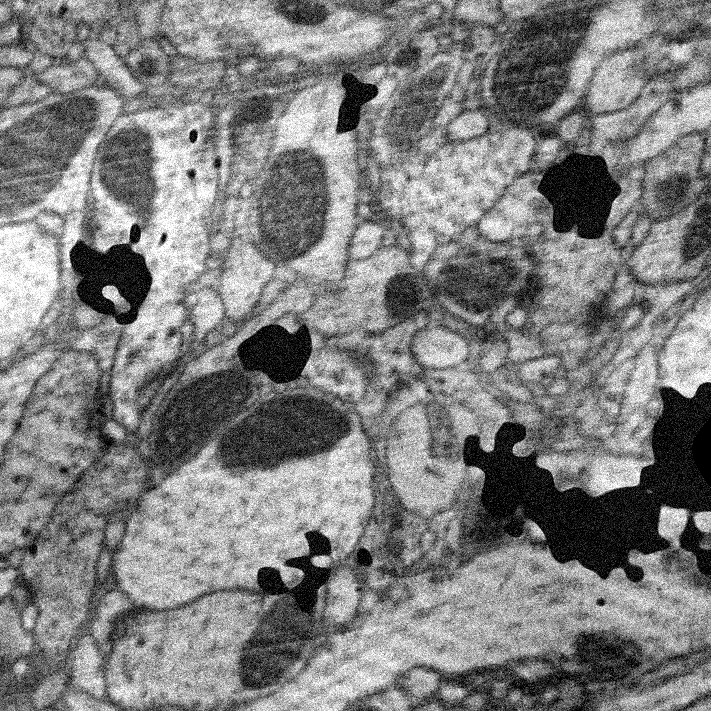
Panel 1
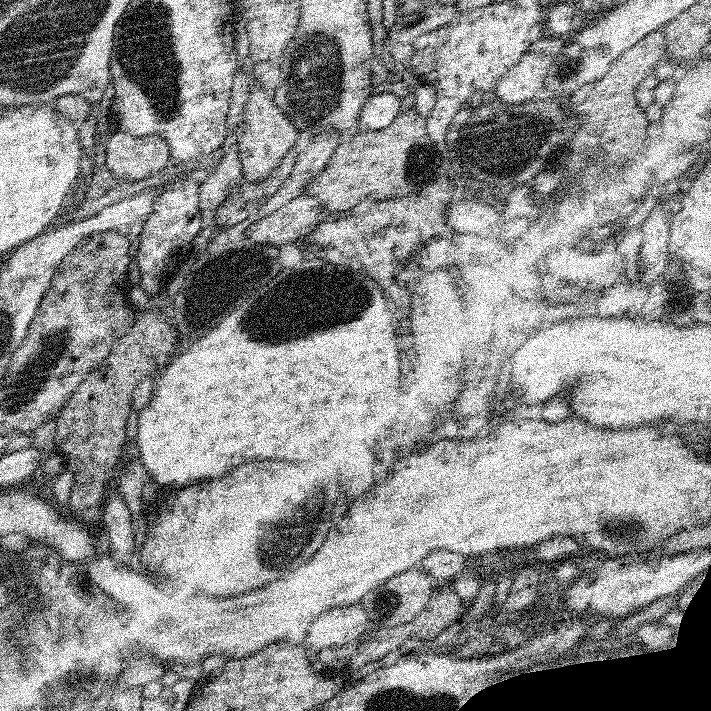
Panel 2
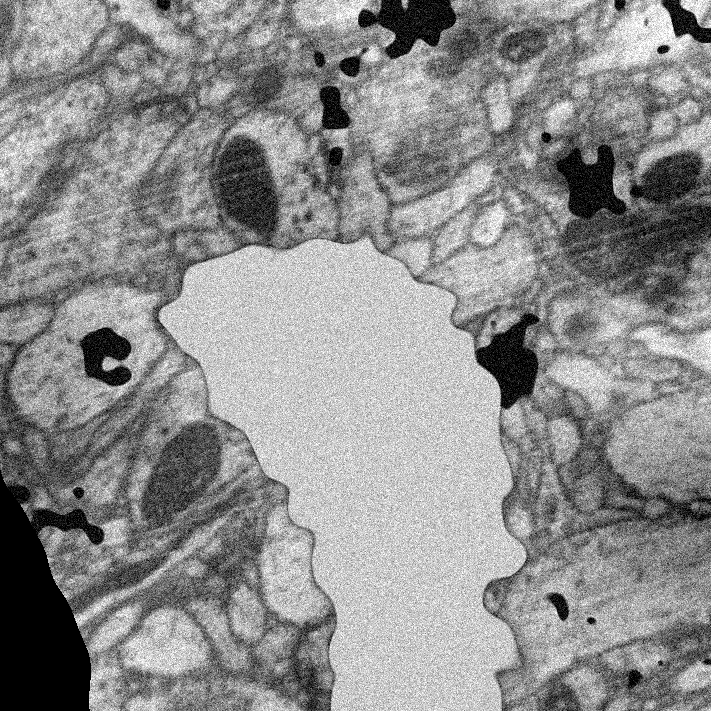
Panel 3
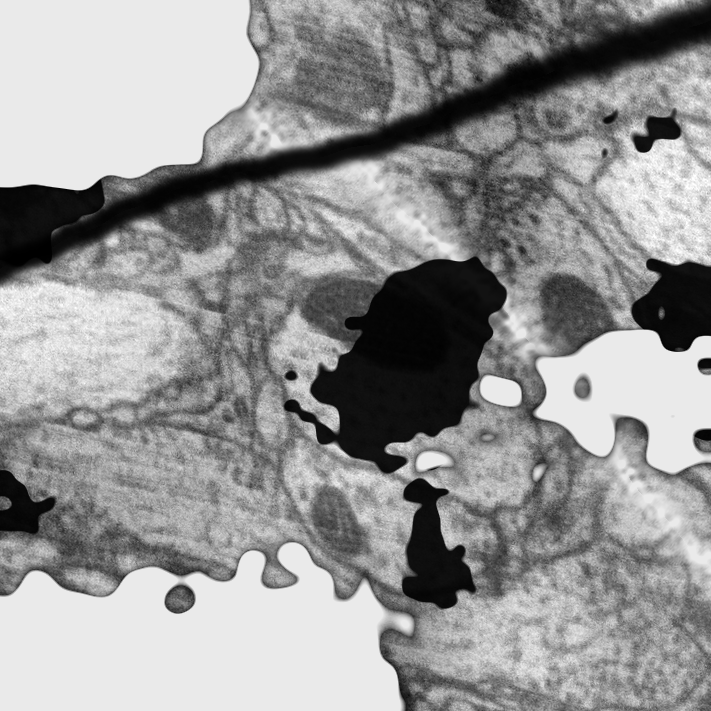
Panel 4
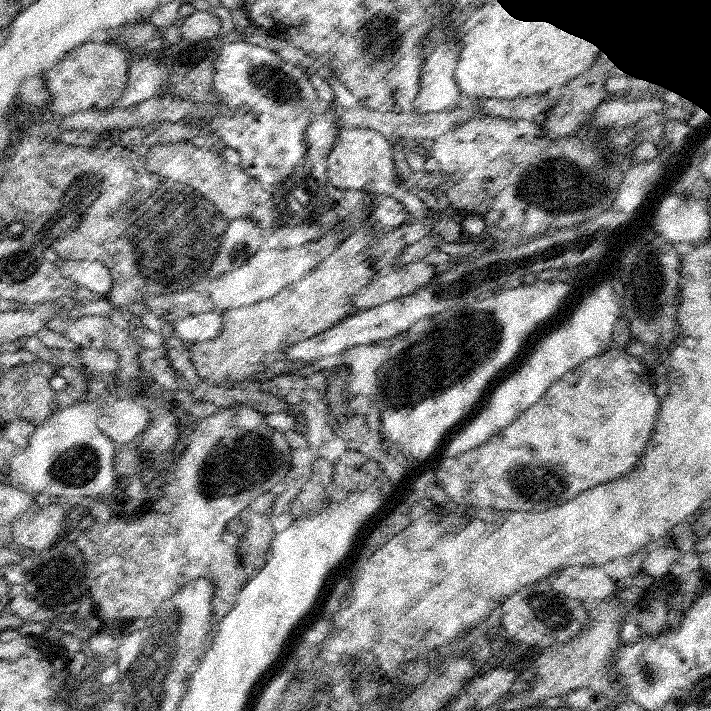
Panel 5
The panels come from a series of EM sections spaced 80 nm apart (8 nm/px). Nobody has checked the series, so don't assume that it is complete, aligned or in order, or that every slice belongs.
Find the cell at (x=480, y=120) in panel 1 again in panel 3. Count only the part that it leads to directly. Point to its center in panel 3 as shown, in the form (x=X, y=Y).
(x=556, y=114)

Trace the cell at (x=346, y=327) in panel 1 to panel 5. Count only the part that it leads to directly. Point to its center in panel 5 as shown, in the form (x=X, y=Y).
(x=251, y=336)

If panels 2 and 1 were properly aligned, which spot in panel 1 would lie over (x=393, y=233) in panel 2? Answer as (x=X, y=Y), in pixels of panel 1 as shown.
(x=368, y=364)

